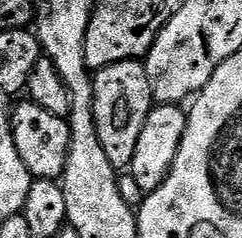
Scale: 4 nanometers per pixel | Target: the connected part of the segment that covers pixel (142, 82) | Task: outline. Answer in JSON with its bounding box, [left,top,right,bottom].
[93,58,154,168]

